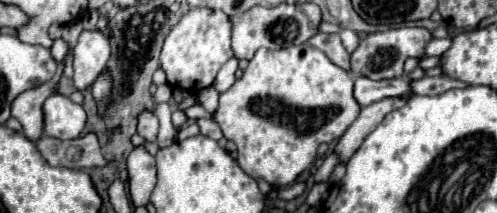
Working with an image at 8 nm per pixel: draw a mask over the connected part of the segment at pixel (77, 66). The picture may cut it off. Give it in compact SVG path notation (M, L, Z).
M84 30L78 38L78 44L72 56L74 56L72 58L72 68L74 68L72 80L78 90L84 90L104 70L106 60L110 56L110 44L102 32Z

